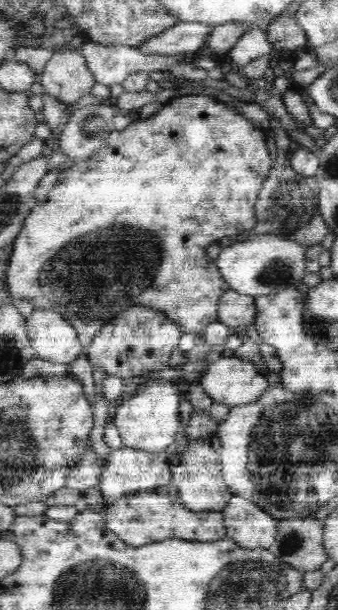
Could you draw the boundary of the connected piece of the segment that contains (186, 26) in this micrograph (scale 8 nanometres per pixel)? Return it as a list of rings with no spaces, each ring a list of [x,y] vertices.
[[[179,21],[159,36],[150,38],[145,46],[140,47],[146,53],[182,57],[184,53],[192,55],[206,47],[213,31],[219,24],[200,21]]]

